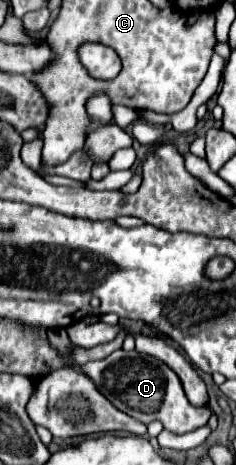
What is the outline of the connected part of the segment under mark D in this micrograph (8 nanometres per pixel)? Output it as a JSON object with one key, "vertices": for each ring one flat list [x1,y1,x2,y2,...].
{"vertices":[[117,350,101,362,83,364,81,372,89,380,93,380,93,384,99,388,99,392,115,408,133,416,135,420,141,420,143,424,161,420,165,430,169,430,173,434,185,434,199,426,205,426,211,416,209,408,197,408,197,406,189,404,189,400,181,388,181,380,177,380,177,374,165,362,161,362,153,356,139,354,137,350,133,350,133,352]]}

